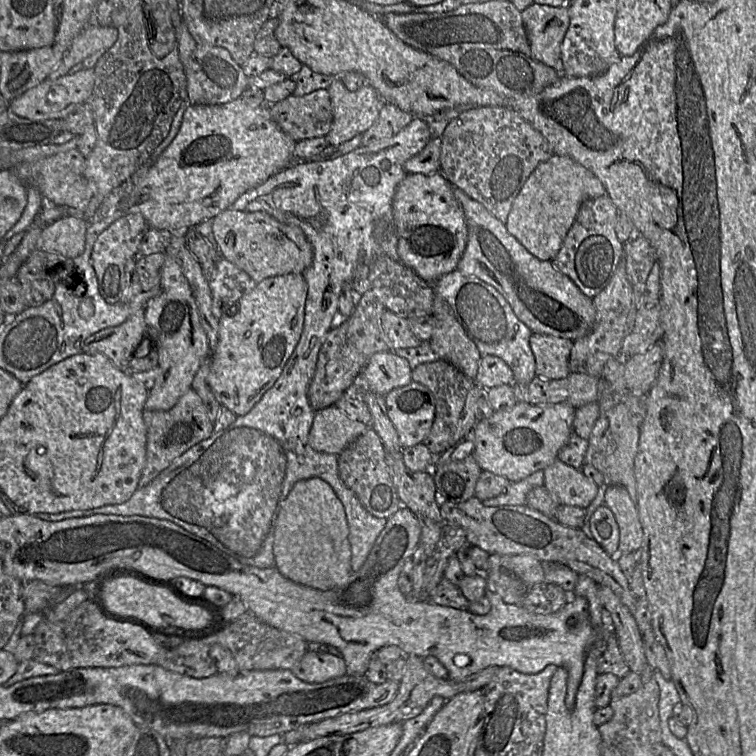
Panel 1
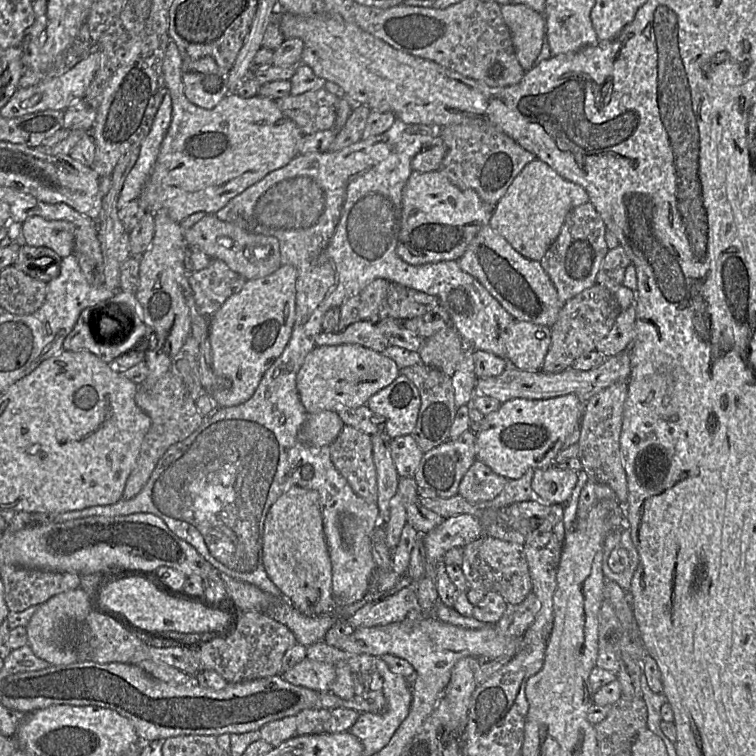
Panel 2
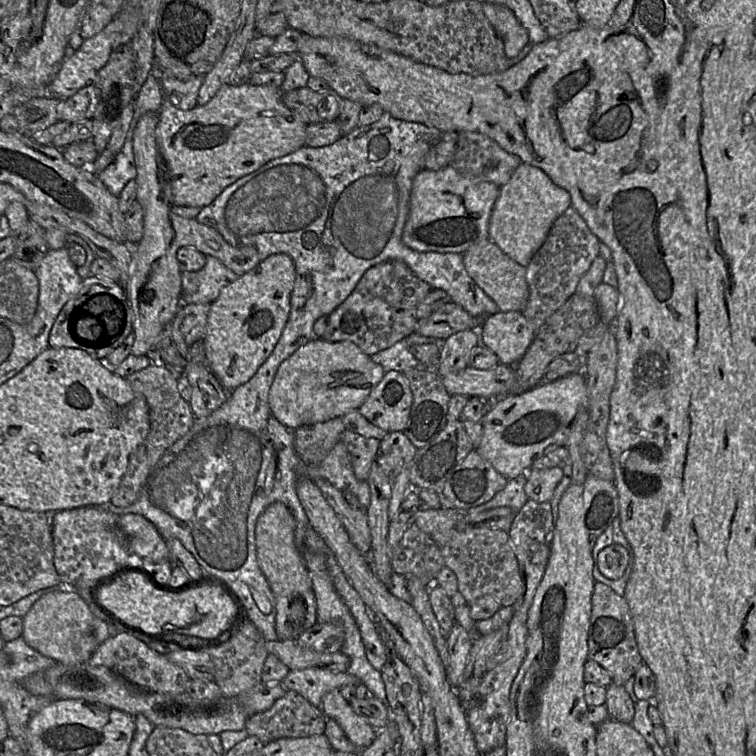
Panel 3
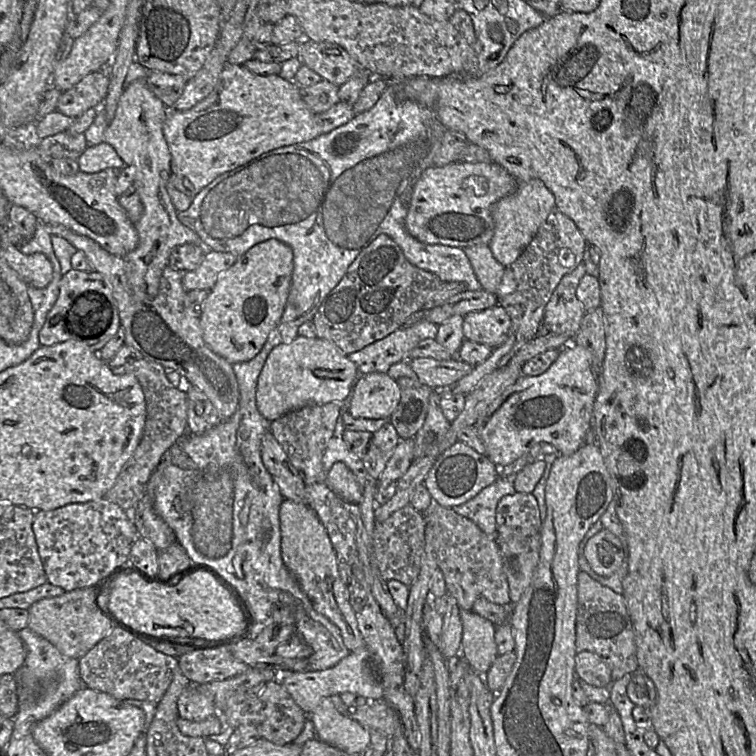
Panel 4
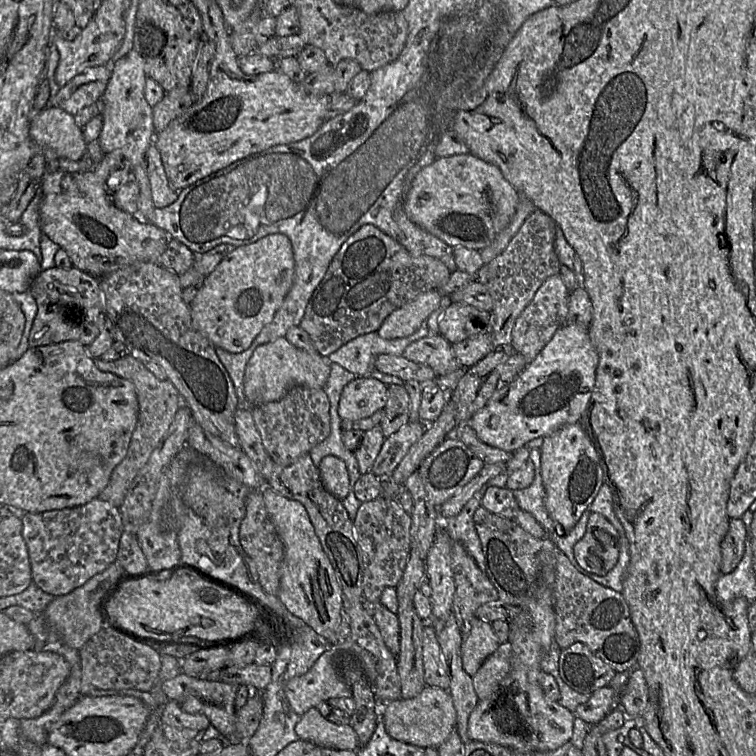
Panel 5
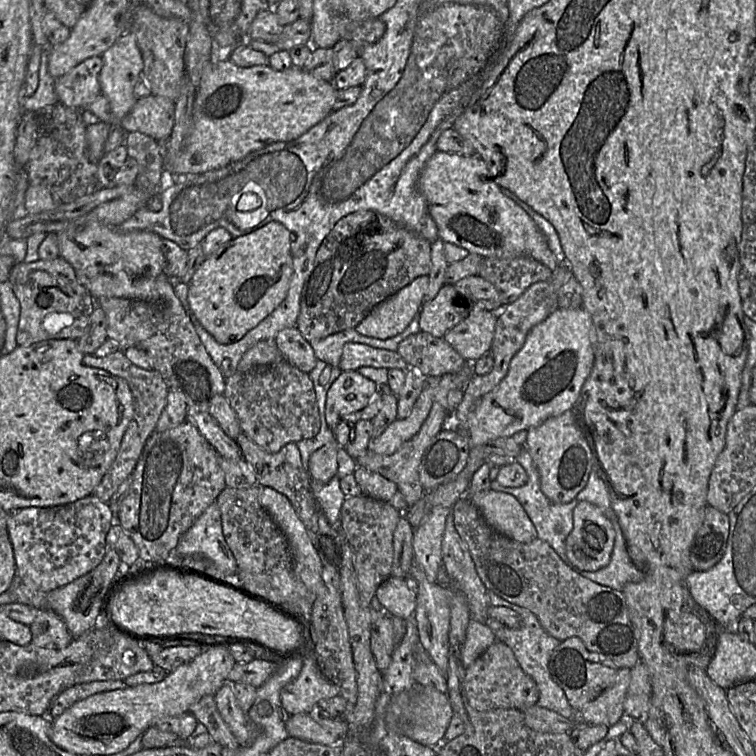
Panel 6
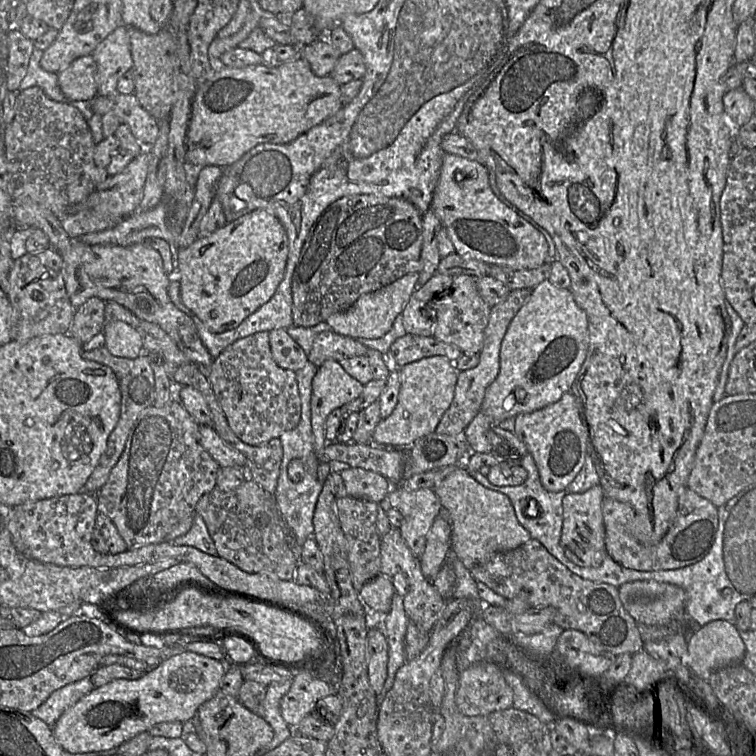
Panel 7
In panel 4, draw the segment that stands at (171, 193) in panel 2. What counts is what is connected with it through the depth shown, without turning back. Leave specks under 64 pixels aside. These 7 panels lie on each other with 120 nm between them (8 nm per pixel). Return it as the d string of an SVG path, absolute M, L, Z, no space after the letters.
M227 63L213 91L187 111L168 110L163 133L171 154L175 186L194 198L221 174L271 150L320 135L315 114L299 93L300 86L280 75L260 76L243 65Z

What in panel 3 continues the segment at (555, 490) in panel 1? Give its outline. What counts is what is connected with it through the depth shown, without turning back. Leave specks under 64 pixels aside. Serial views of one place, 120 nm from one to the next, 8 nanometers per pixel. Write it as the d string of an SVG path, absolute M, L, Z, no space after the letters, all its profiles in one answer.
M533 468L528 471L528 479L524 486L528 498L537 502L549 502L565 475L564 468Z

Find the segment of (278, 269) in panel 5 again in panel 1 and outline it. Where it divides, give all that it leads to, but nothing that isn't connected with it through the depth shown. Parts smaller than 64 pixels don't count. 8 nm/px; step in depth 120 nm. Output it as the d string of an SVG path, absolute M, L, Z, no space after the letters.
M302 274L268 277L257 283L218 320L218 340L210 361L208 384L221 407L237 416L245 415L277 381L301 337L307 291Z

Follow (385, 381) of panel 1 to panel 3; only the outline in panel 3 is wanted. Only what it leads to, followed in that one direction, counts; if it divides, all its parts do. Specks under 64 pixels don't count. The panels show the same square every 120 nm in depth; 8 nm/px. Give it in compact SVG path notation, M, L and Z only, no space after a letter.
M315 337L280 364L269 390L269 407L275 418L291 429L341 417L345 412L359 408L370 391L382 380L385 372L381 365L373 362L370 356L351 341L327 341Z

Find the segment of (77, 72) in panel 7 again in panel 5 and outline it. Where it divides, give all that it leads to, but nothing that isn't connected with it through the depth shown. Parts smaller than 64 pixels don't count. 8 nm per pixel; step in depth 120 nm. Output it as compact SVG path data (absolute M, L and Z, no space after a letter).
M110 65L85 69L59 88L54 99L54 107L72 116L76 115L83 108L102 100L110 76Z

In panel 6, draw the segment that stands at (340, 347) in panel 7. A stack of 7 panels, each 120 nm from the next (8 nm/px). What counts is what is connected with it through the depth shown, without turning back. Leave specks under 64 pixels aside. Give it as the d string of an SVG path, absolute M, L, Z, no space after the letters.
M346 343L343 347L340 363L341 370L357 371L360 367L384 369L411 369L406 361L395 351L374 348L361 343Z

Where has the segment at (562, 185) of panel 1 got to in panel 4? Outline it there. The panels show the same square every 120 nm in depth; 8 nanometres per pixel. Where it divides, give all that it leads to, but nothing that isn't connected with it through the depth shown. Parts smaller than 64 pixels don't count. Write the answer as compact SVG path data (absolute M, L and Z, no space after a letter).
M539 179L518 182L516 190L501 198L493 207L494 234L489 247L503 266L511 265L528 246L539 227L555 208L555 197Z

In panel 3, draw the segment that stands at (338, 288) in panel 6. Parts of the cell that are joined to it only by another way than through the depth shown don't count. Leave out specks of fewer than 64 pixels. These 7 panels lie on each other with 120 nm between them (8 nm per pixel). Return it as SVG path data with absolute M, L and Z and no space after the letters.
M390 260L367 269L353 291L328 315L327 327L320 338L327 341L347 340L356 344L368 356L391 347L415 332L416 307L432 288L419 279L401 260Z

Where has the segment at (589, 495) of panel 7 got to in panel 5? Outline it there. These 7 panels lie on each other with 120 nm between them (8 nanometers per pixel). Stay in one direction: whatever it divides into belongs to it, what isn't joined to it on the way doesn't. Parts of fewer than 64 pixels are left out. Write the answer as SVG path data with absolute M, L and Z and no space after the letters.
M592 512L584 536L574 545L578 564L588 572L604 576L617 563L619 533L603 515Z

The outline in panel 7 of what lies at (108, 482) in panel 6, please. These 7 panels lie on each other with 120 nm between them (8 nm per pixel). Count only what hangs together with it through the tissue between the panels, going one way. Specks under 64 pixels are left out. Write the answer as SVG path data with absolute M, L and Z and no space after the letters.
M101 347L91 351L83 351L83 358L110 367L117 377L121 392L121 412L119 421L108 438L106 450L83 487L83 491L95 493L96 497L96 493L105 485L112 469L122 456L126 443L138 418L146 409L155 405L155 378L150 361L147 355L143 354L143 351L141 351L138 357L130 359L115 356L111 354L107 348Z

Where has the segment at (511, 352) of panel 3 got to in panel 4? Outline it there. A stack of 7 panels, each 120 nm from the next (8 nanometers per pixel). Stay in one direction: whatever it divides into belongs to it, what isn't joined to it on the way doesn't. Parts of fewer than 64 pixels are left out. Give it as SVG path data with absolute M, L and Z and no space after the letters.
M499 304L463 318L463 334L468 341L496 348L509 336L511 319Z

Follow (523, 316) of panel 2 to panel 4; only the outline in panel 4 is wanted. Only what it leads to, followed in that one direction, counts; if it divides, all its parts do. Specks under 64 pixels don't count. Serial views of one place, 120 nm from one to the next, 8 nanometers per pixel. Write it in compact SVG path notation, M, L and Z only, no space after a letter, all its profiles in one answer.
M475 245L462 249L482 288L495 294L503 277L505 266L495 259L489 245Z

